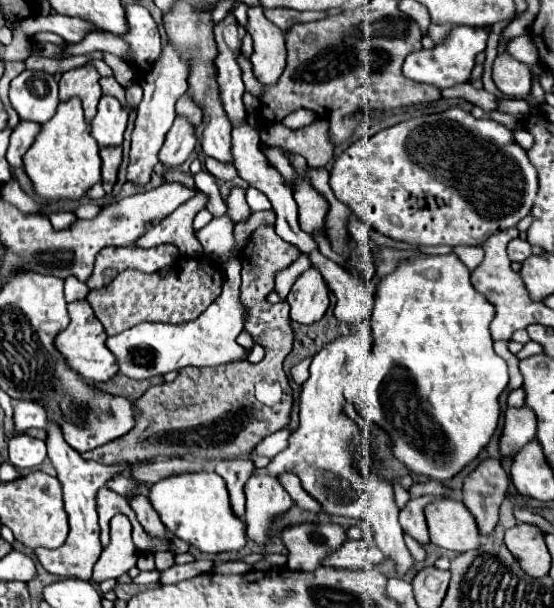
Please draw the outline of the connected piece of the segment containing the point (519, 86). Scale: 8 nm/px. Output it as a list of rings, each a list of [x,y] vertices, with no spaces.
[[[501,52],[493,62],[493,82],[507,98],[523,98],[531,90],[531,70],[509,52]]]

